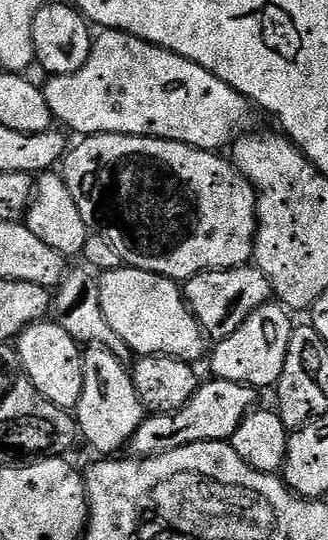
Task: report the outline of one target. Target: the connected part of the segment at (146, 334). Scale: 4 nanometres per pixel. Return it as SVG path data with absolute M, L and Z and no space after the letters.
M125 265L99 274L100 309L110 331L130 347L135 356L171 355L193 364L207 354L208 336L186 303L183 288L163 275Z

